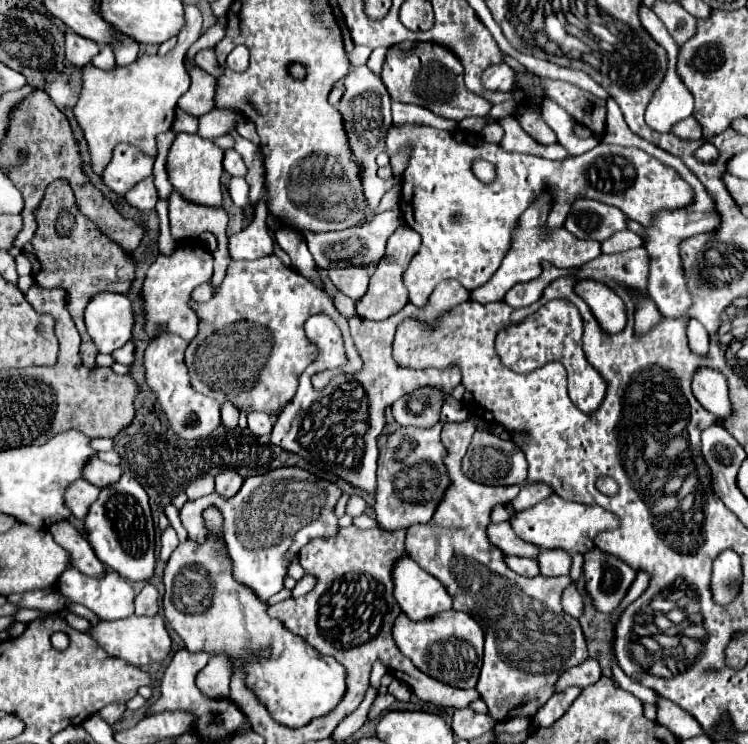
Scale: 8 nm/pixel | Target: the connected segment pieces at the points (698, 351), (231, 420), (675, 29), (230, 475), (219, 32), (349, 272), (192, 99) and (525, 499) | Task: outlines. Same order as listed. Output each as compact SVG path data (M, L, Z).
M691 319L687 325L687 343L695 355L703 357L707 353L707 331L695 319Z
M231 401L223 403L223 407L221 407L221 419L223 419L225 427L233 429L237 425L237 419L239 419L239 409Z
M657 1L653 5L653 11L657 13L657 17L665 23L667 31L673 35L673 39L683 45L685 41L689 41L695 35L695 25L697 25L697 17L689 15L681 3L673 1L673 3L665 3L665 1Z
M223 471L223 473L219 473L215 477L215 491L231 497L231 495L235 495L239 491L241 483L243 483L243 477L239 477L239 473Z
M213 25L211 29L207 29L207 31L189 47L185 59L195 59L195 55L197 55L199 51L203 51L203 49L213 49L213 47L223 39L223 33L225 33L225 31L223 31L221 25Z
M329 269L327 273L329 273L329 279L333 281L333 285L341 293L351 297L355 303L367 293L369 277L371 277L371 273L367 273L367 269Z
M193 65L189 72L191 78L191 87L187 93L179 97L179 107L195 117L211 111L215 107L215 91L217 91L217 79L211 77L199 67Z
M523 485L521 493L515 497L515 501L511 503L515 511L525 511L533 505L537 505L539 501L547 499L551 493L551 489L547 489L547 485Z

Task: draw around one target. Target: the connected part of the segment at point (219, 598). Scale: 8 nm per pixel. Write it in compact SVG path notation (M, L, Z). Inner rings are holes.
M209 507L203 511L203 521L207 527L207 535L203 543L197 541L181 541L177 549L171 553L171 559L165 567L165 617L169 625L179 633L189 651L205 651L209 655L223 653L233 661L233 671L245 673L245 685L251 689L259 703L267 707L273 721L287 727L303 727L311 719L329 715L343 699L345 685L345 667L337 663L335 657L321 655L315 647L311 647L303 637L291 633L279 619L269 617L269 603L261 601L247 585L239 583L231 571L231 559L227 555L223 543L223 515L217 507ZM261 651L269 651L269 657L261 657Z

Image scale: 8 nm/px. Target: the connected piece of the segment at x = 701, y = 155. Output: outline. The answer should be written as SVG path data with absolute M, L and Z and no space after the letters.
M705 143L703 147L699 147L695 151L695 155L697 155L697 161L701 161L701 163L715 163L719 159L719 149L715 145Z

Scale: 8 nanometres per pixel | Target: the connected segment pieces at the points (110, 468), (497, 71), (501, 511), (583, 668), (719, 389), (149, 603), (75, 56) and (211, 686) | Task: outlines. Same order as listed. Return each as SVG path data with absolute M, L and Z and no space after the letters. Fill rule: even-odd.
M93 457L87 463L87 469L83 471L83 479L87 479L93 485L97 485L99 489L117 483L121 479L121 475L123 475L123 469L119 469L115 465L109 465L109 463L103 463L97 457Z
M505 63L493 65L491 69L487 69L487 73L483 73L483 83L491 91L507 91L507 89L511 89L513 87L513 79L515 79L515 73Z
M497 505L493 509L493 517L491 519L493 519L493 523L501 523L501 521L509 521L511 515L513 515L511 505Z
M587 659L587 661L583 661L583 663L567 669L567 671L559 677L555 691L563 691L563 689L567 689L567 687L571 687L571 685L589 687L589 685L593 685L595 681L599 681L599 677L601 677L601 667L599 667L599 663L597 663L595 659Z
M699 369L693 377L693 393L705 409L715 413L719 419L729 417L731 405L727 397L727 383L719 371Z
M145 583L141 593L135 597L135 615L157 615L159 593L151 583Z
M71 31L65 33L65 55L77 67L91 63L91 59L99 53L99 49L101 47L91 39L79 37L77 33L71 33Z
M211 657L199 671L197 685L209 699L229 699L229 679L231 665L227 665L227 657Z

